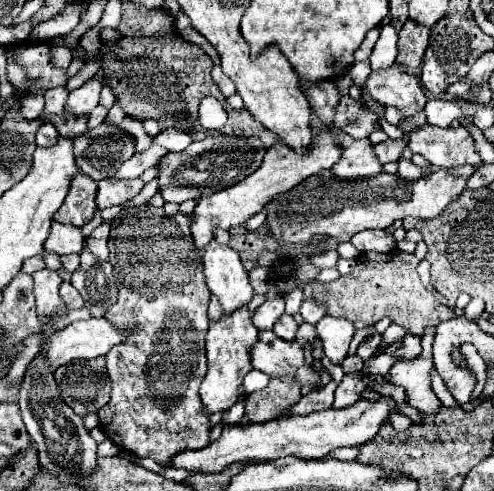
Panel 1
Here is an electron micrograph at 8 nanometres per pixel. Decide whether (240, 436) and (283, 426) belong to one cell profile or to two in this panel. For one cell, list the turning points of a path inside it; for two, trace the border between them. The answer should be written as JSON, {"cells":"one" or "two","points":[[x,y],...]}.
{"cells":"one","points":[[262,439]]}

